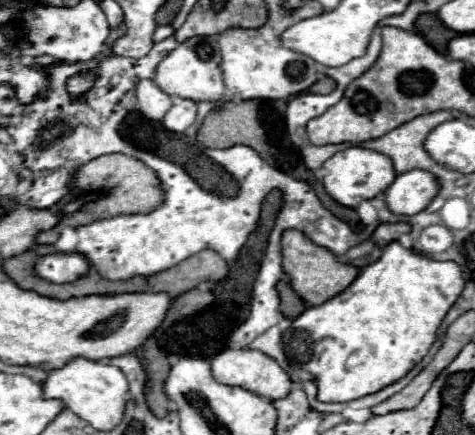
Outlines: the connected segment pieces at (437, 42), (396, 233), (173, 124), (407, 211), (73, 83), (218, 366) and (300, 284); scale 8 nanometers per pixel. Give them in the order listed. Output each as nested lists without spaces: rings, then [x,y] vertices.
[[[422,14],[416,22],[416,32],[440,54],[448,54],[448,42],[458,36],[454,30],[446,28],[436,14]]]
[[[398,222],[398,224],[380,224],[372,238],[384,248],[386,244],[396,242],[396,240],[400,240],[404,234],[410,234],[410,232],[412,232],[412,226],[406,224],[406,222]]]
[[[174,100],[172,108],[162,118],[162,124],[172,132],[184,132],[196,120],[198,106],[194,100]]]
[[[410,170],[406,174],[398,174],[384,196],[394,214],[414,216],[422,212],[438,192],[440,184],[434,174],[426,170]]]
[[[72,76],[68,80],[68,92],[70,94],[82,94],[90,86],[92,86],[92,78],[90,76]]]
[[[230,339],[226,342],[224,352],[220,352],[214,360],[212,360],[212,374],[218,382],[228,384],[228,386],[240,386],[246,388],[258,396],[264,396],[268,400],[278,400],[290,394],[292,390],[292,380],[290,376],[282,370],[282,366],[268,354],[260,352],[260,350],[250,350],[250,348],[238,348],[234,346]]]
[[[286,230],[282,234],[282,266],[286,274],[292,276],[292,288],[300,298],[304,298],[306,306],[318,306],[338,296],[356,280],[360,272],[356,266],[340,262],[328,248],[314,244],[300,230]]]

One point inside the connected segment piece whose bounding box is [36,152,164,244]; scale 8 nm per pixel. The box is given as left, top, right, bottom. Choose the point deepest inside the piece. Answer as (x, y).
(135, 188)

